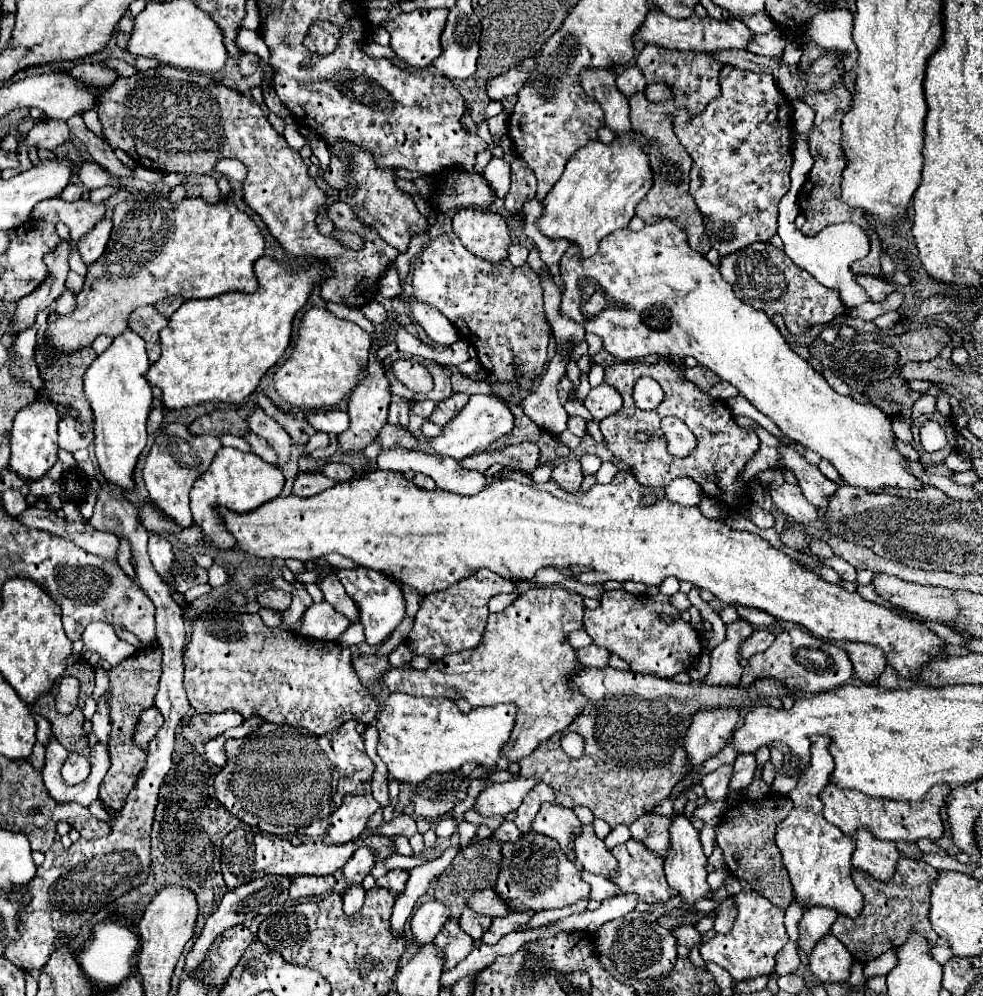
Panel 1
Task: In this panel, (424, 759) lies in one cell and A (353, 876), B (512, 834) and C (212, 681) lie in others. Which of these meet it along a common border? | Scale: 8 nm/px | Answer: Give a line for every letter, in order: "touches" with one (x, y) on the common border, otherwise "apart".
A: apart
B: apart
C: touches (380, 708)

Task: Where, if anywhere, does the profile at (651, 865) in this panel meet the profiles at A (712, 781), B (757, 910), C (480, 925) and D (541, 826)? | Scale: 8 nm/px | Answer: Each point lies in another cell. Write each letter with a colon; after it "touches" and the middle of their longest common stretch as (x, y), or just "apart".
A: apart
B: apart
C: apart
D: apart

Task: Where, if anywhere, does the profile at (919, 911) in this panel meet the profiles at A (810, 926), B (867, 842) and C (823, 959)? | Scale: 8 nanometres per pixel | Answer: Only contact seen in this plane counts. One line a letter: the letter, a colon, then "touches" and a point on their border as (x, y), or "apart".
A: touches (832, 923)
B: touches (875, 879)
C: touches (844, 946)

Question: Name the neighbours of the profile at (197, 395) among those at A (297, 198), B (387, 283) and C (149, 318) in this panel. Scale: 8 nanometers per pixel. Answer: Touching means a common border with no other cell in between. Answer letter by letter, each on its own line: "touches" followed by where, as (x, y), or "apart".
A: touches (329, 264)
B: apart
C: touches (160, 342)

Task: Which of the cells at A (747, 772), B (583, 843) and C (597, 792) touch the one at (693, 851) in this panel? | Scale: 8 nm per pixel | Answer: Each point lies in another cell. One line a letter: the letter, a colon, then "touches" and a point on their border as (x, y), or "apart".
A: apart
B: apart
C: apart

